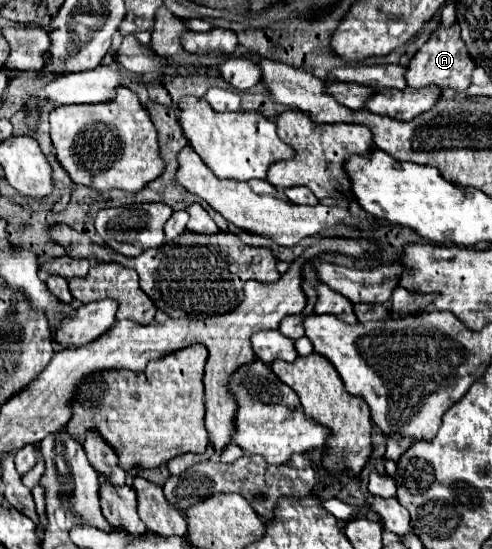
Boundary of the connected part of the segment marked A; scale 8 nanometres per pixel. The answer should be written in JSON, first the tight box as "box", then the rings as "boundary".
{"box":[406,22,474,92],"boundary":[[[454,22],[448,28],[438,24],[438,28],[430,34],[430,38],[420,46],[420,50],[410,60],[406,72],[406,84],[410,88],[424,88],[428,84],[436,84],[438,88],[450,86],[456,92],[466,92],[466,88],[470,86],[472,68],[474,68],[474,60],[470,58],[466,42],[460,36],[460,24]]]}

